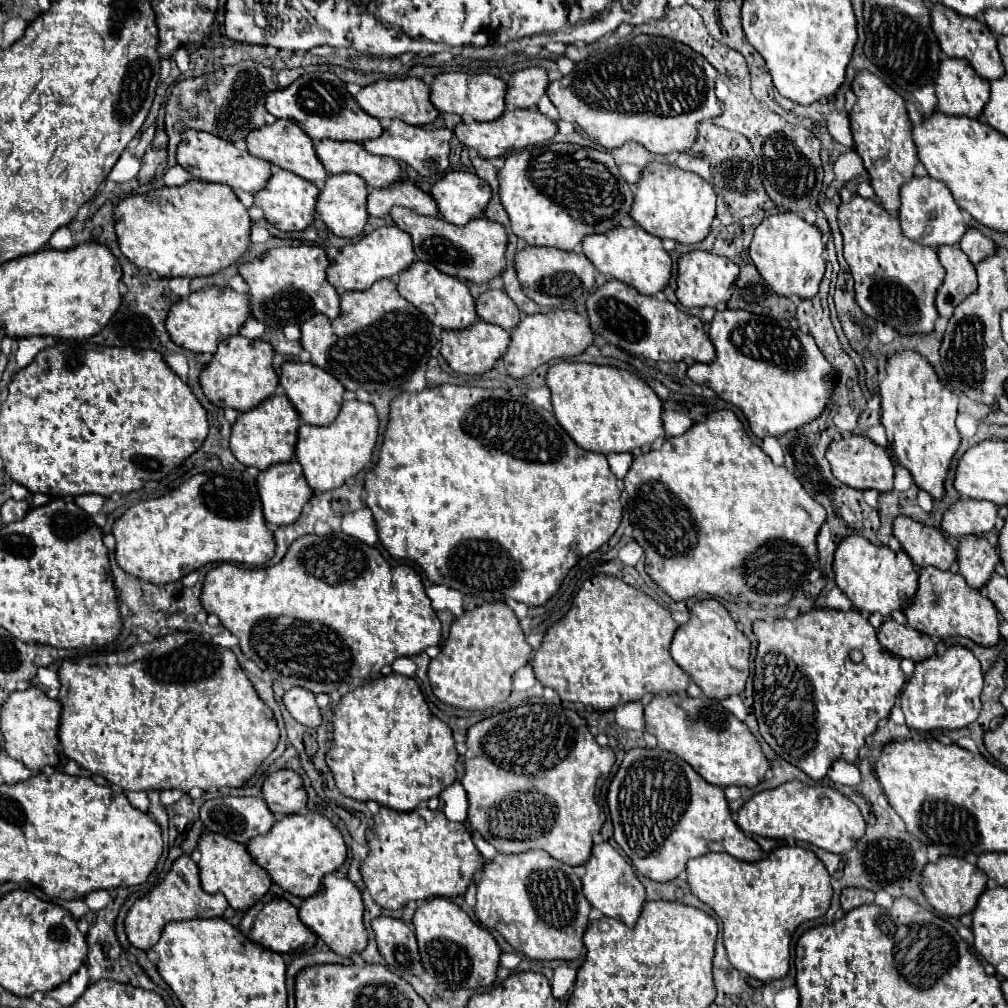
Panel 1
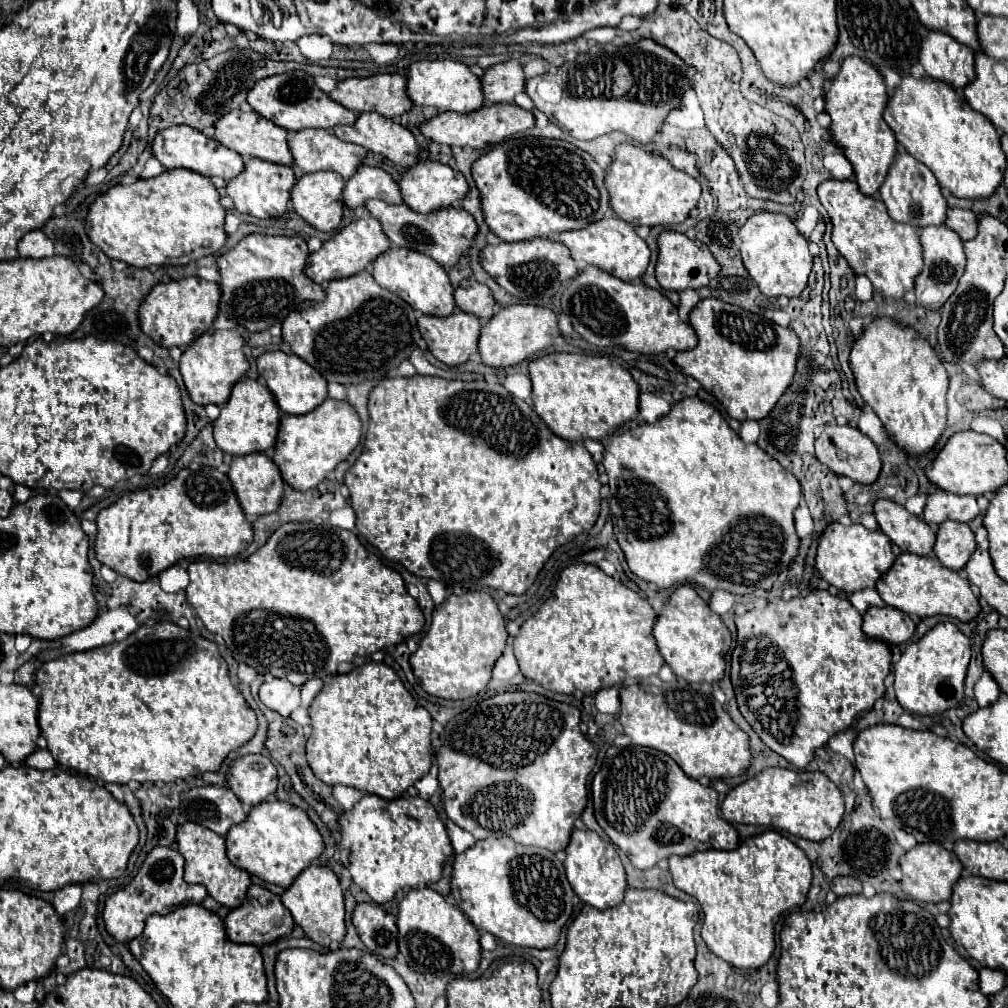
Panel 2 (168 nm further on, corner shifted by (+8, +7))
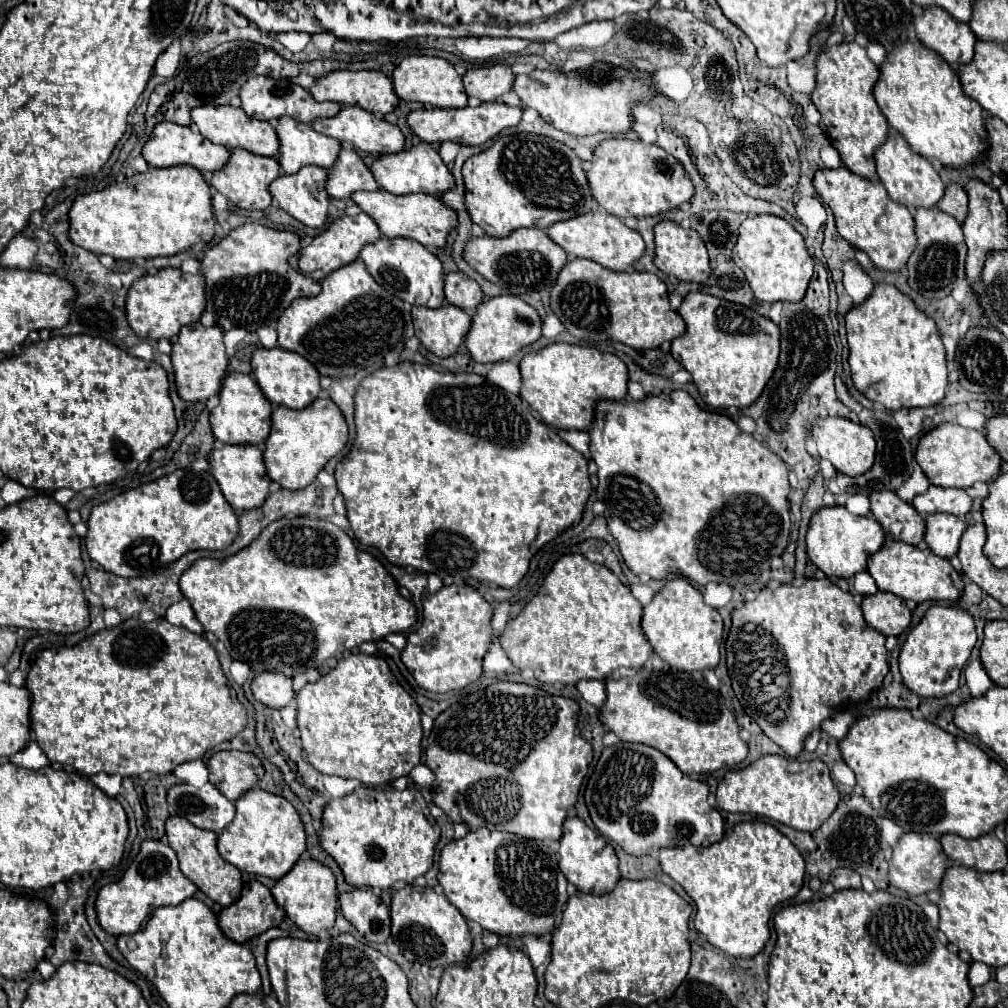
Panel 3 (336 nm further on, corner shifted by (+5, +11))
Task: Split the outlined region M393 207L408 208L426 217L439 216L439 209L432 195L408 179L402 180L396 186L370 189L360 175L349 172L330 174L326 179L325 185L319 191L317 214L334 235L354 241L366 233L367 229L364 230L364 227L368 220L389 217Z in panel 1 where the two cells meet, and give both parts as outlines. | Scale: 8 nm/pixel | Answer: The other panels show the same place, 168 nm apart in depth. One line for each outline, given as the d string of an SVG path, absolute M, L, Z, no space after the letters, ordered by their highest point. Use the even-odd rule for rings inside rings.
M349 172L330 174L318 195L317 214L319 219L322 219L330 232L337 237L350 239L351 241L360 239L367 231L367 229L364 230L366 223L372 219L367 210L369 192L370 188L363 182L360 175Z
M408 179L396 186L370 189L367 210L372 219L389 217L393 207L408 208L426 217L439 216L439 209L432 195Z

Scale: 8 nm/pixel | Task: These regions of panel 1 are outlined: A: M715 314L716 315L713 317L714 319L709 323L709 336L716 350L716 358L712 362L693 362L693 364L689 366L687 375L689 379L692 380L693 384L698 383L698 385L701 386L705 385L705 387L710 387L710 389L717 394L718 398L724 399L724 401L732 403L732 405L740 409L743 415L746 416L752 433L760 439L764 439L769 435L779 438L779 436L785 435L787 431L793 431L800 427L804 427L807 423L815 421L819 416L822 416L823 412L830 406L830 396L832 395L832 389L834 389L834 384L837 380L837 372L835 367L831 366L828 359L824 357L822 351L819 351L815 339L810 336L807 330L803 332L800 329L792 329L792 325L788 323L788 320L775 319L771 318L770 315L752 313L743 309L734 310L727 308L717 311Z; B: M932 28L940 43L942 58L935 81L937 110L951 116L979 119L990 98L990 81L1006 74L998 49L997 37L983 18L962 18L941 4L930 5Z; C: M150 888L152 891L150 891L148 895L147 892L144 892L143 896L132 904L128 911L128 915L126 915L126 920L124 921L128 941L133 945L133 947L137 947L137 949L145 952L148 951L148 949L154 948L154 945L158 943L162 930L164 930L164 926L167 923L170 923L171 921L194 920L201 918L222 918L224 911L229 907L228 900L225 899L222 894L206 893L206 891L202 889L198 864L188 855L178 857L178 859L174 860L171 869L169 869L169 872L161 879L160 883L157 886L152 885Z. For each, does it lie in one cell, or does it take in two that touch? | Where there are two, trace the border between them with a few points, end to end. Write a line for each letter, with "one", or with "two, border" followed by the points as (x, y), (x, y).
A: one
B: two, border (943, 56), (965, 59), (971, 68), (988, 82)
C: one

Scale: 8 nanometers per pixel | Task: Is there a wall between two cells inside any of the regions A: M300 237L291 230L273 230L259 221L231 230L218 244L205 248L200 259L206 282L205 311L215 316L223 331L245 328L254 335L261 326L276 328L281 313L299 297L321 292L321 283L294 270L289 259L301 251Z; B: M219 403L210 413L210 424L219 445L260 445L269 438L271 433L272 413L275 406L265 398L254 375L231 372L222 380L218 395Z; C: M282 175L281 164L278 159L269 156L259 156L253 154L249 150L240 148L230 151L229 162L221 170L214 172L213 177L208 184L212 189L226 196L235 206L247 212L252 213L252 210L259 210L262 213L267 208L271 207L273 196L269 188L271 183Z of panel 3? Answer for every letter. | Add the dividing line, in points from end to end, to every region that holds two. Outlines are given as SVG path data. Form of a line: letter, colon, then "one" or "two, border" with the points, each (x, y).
A: one
B: one
C: one

